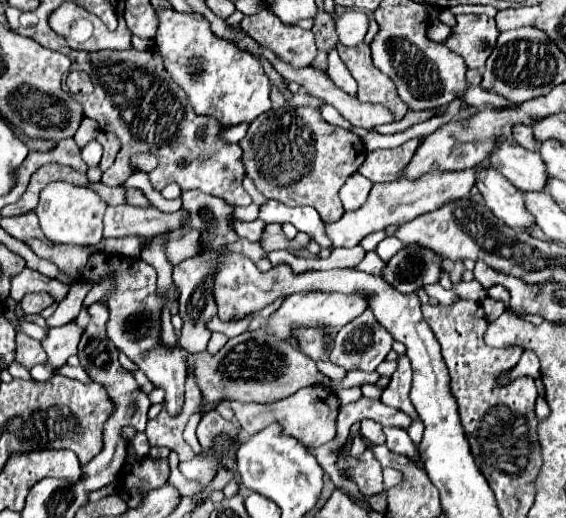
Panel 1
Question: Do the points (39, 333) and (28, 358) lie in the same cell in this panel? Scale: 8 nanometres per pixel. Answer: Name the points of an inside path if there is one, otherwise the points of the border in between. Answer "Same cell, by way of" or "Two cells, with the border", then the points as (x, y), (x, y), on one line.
Two cells, with the border (17, 331), (21, 331), (22, 333), (25, 333), (27, 336), (30, 336), (30, 339), (40, 341)

